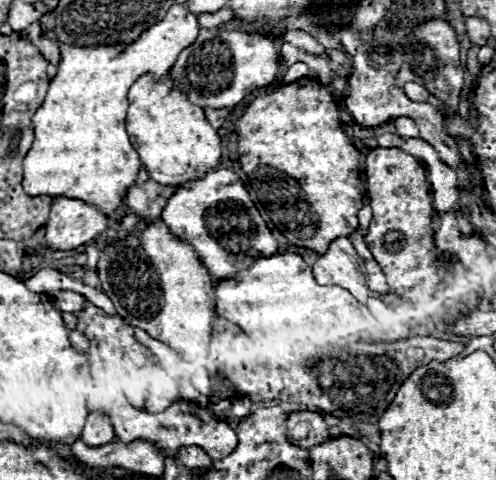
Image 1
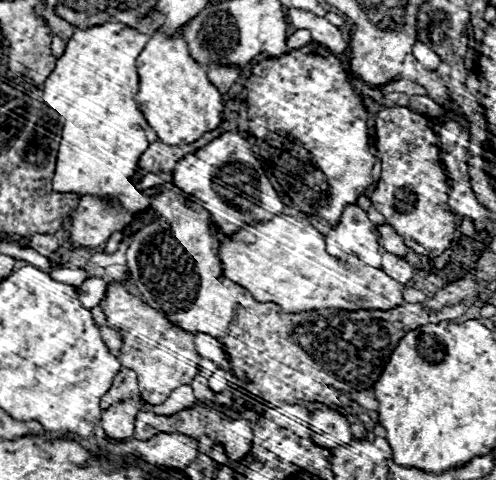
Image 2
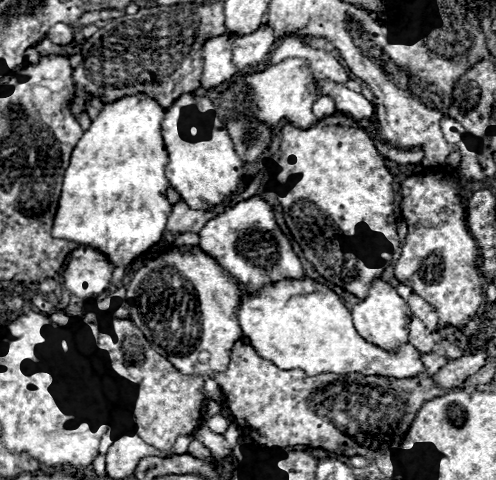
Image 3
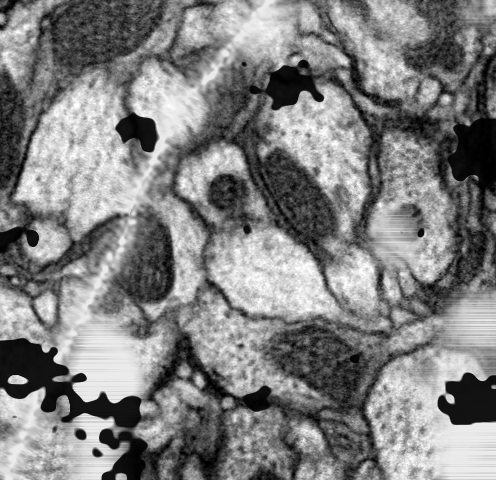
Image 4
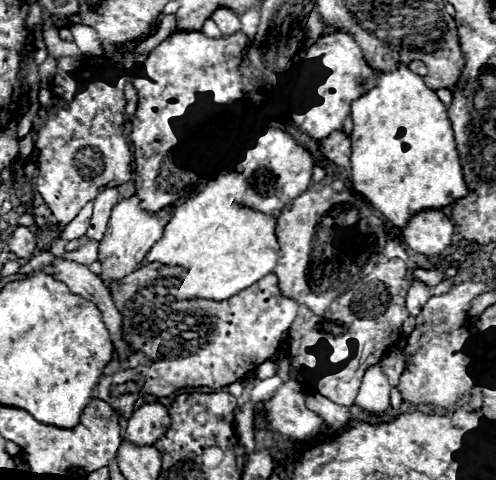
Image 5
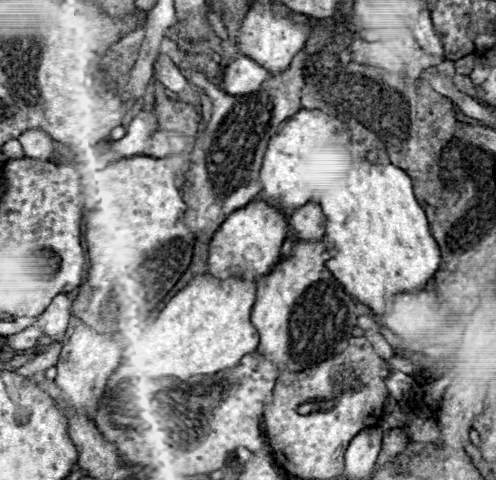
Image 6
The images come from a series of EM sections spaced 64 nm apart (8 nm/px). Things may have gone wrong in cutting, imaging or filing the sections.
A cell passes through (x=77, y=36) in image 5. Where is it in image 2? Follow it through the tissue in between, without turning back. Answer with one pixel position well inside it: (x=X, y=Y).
(x=423, y=53)

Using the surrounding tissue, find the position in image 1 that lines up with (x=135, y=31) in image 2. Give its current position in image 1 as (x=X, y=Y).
(x=129, y=64)

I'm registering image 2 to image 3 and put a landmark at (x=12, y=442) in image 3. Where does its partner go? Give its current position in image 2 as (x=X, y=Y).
(x=10, y=400)

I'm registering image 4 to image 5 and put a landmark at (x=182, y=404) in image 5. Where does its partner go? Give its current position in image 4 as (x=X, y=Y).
(x=279, y=422)

